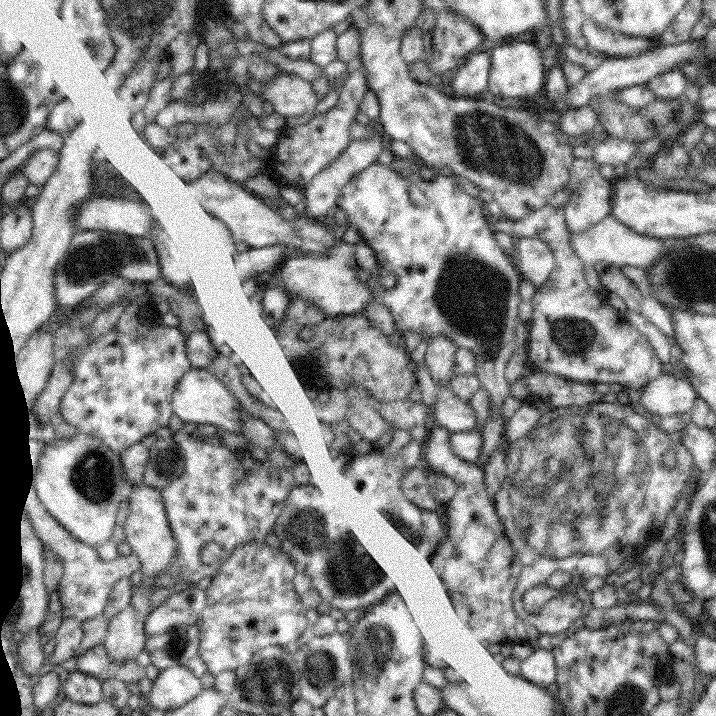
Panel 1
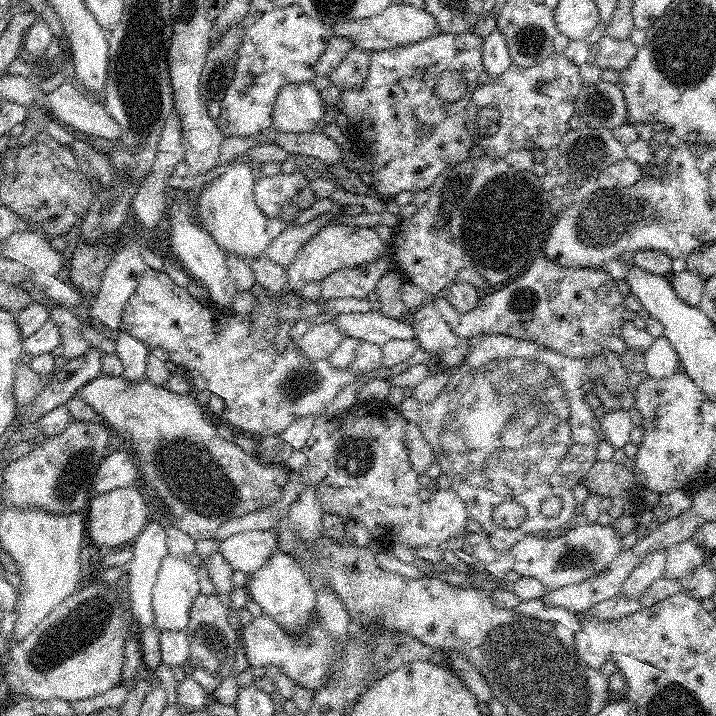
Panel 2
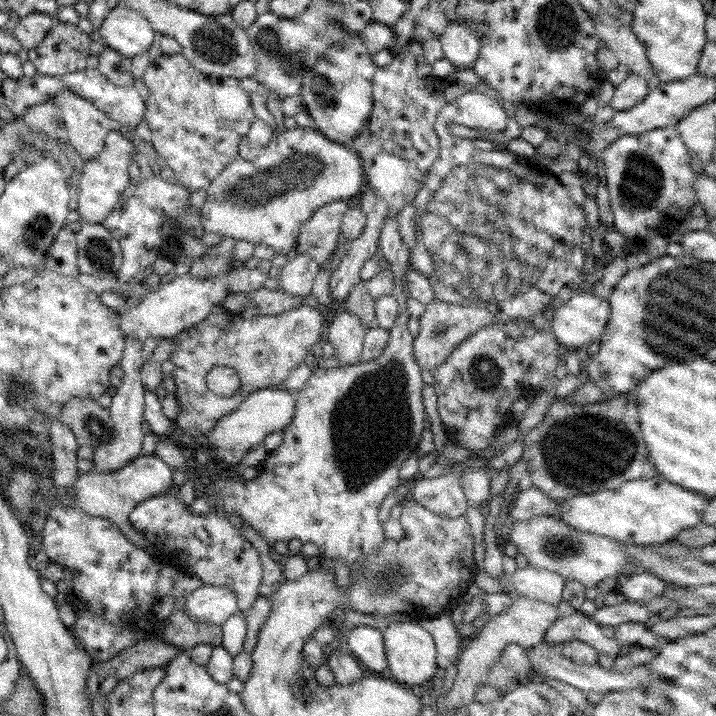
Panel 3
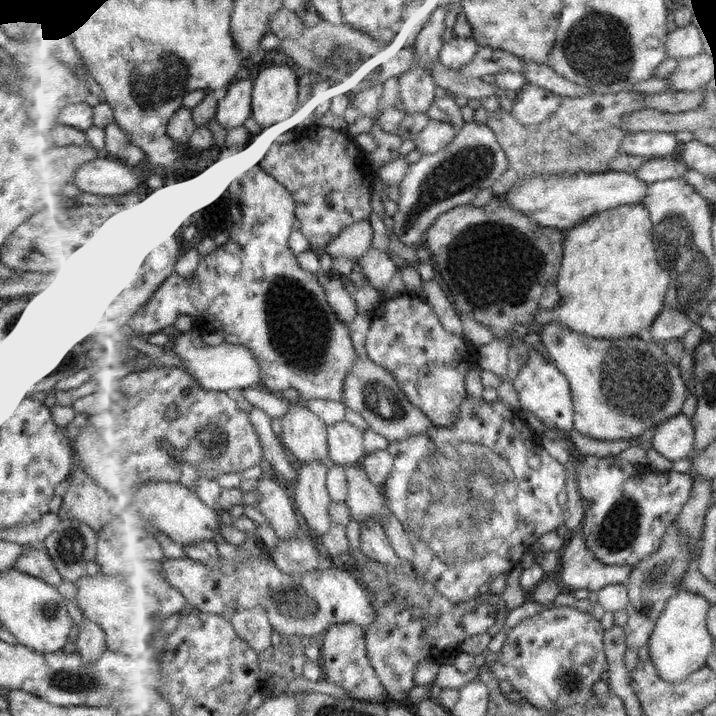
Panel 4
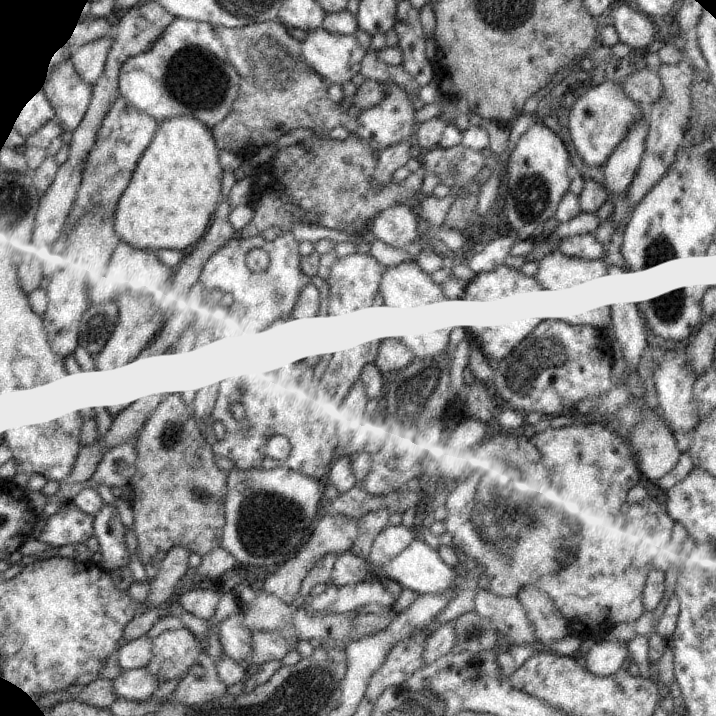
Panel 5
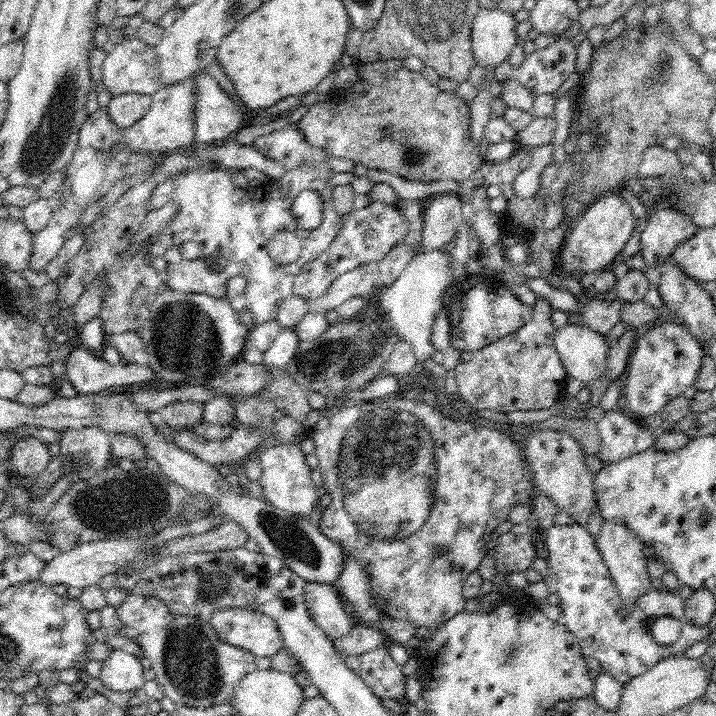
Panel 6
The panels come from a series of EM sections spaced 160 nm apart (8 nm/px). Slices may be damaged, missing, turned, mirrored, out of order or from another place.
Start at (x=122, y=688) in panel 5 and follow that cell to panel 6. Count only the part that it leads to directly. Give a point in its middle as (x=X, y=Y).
(x=305, y=550)

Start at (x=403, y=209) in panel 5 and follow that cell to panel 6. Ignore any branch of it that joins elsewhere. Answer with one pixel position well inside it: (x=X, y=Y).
(x=442, y=219)

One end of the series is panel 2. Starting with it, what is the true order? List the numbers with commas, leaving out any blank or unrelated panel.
2, 1, 3, 4, 6, 5

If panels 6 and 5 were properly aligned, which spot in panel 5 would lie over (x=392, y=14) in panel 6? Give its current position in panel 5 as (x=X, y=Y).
(x=247, y=101)

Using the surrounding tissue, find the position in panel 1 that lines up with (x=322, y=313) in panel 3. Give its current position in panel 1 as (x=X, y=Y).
(x=416, y=397)

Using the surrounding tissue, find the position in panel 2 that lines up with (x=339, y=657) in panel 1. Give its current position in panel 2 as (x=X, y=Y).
(x=590, y=186)

